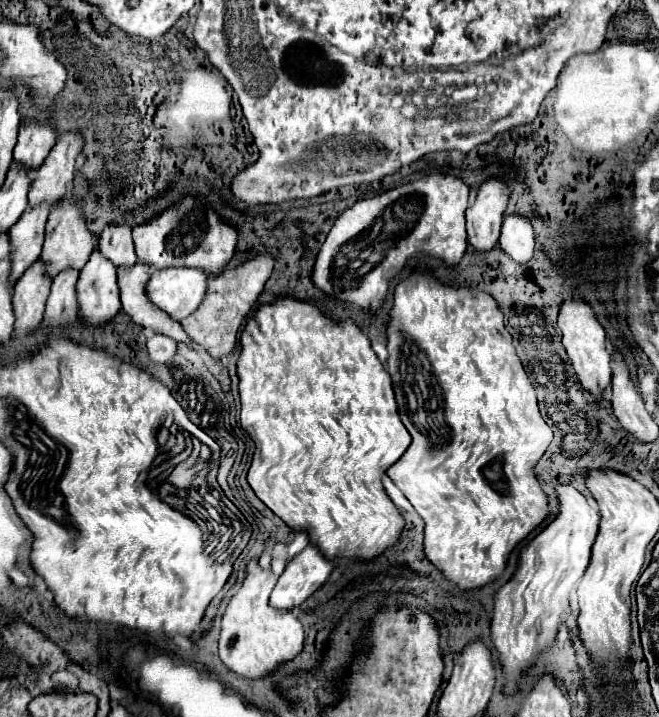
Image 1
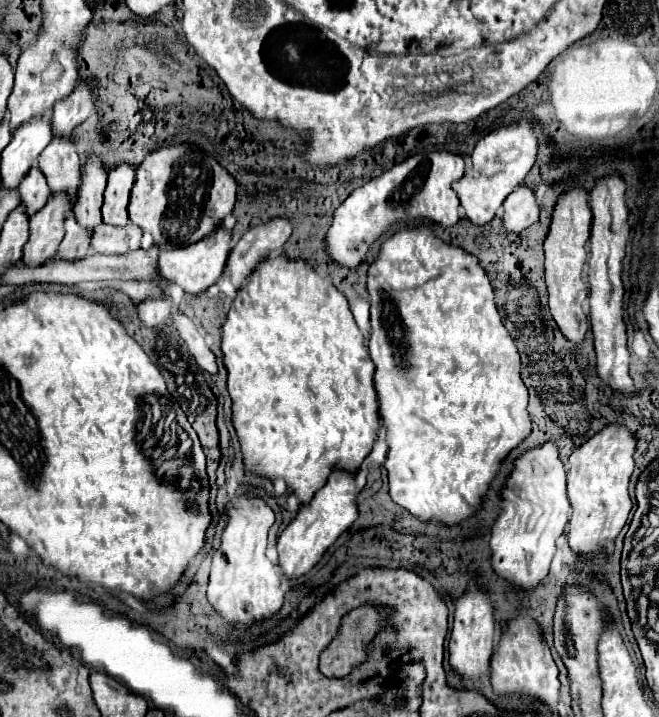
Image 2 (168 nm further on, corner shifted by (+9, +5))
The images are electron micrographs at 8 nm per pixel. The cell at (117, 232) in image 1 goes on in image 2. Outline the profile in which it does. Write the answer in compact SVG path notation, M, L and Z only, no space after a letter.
M122 165L108 175L104 205L102 205L102 219L106 225L124 227L128 223L126 207L132 185L134 185L134 171L128 165Z

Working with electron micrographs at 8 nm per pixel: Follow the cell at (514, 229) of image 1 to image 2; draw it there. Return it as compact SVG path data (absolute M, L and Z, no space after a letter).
M518 187L514 193L508 195L502 213L502 225L506 231L522 233L536 219L538 219L538 203L536 203L536 195L530 189Z

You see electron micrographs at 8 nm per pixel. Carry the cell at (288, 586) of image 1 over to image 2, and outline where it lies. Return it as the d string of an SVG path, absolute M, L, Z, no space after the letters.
M332 471L328 483L316 493L316 497L310 501L308 507L302 507L298 511L298 517L280 533L278 537L278 565L282 569L282 575L288 581L294 581L302 575L306 575L328 551L328 547L350 529L350 525L358 517L358 509L354 505L354 493L356 493L356 481L354 475L344 471Z

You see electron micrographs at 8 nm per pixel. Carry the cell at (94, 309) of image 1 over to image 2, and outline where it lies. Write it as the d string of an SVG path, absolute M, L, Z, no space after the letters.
M90 155L84 163L82 185L78 191L78 199L74 203L74 215L76 221L92 233L102 223L100 207L102 207L102 193L106 187L106 179L108 179L106 169L94 155Z

